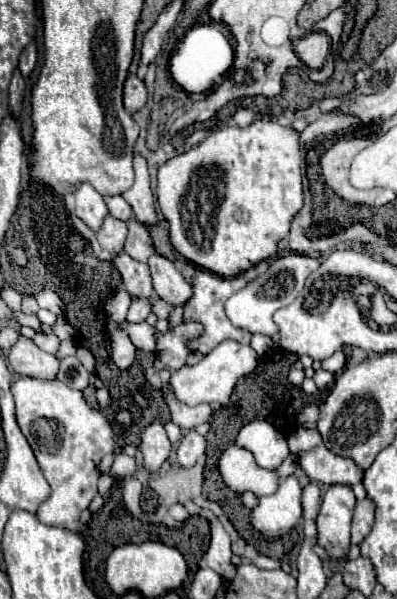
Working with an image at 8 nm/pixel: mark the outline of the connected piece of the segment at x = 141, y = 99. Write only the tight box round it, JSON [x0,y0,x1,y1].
[124,75,148,113]

